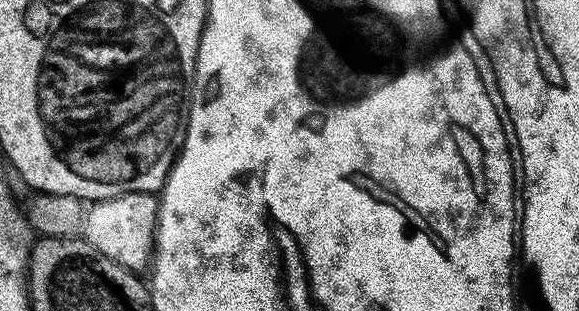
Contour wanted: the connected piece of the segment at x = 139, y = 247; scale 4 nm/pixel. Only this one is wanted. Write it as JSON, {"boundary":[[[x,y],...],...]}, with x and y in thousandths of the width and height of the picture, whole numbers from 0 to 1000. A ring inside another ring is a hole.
{"boundary":[[[228,617],[155,653],[145,685],[145,768],[185,830],[206,842],[206,855],[249,878],[249,862],[252,871],[259,859],[268,807],[273,653],[273,633],[263,617]]]}

